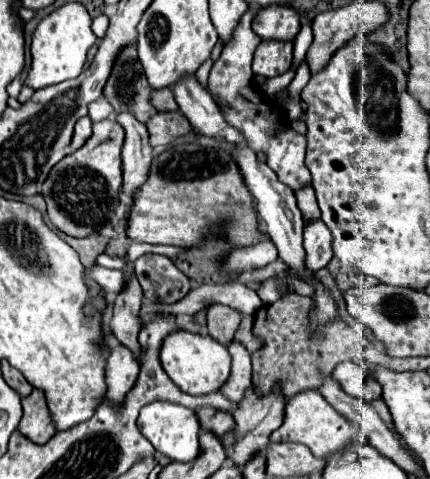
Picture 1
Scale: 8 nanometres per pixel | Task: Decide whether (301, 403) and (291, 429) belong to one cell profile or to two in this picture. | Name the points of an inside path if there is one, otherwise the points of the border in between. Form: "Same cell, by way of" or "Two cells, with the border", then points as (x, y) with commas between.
Same cell, by way of (300, 416)

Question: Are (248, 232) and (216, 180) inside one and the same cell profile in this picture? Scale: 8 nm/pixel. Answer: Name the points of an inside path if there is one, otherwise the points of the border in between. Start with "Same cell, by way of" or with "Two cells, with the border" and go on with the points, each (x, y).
Same cell, by way of (238, 205)

